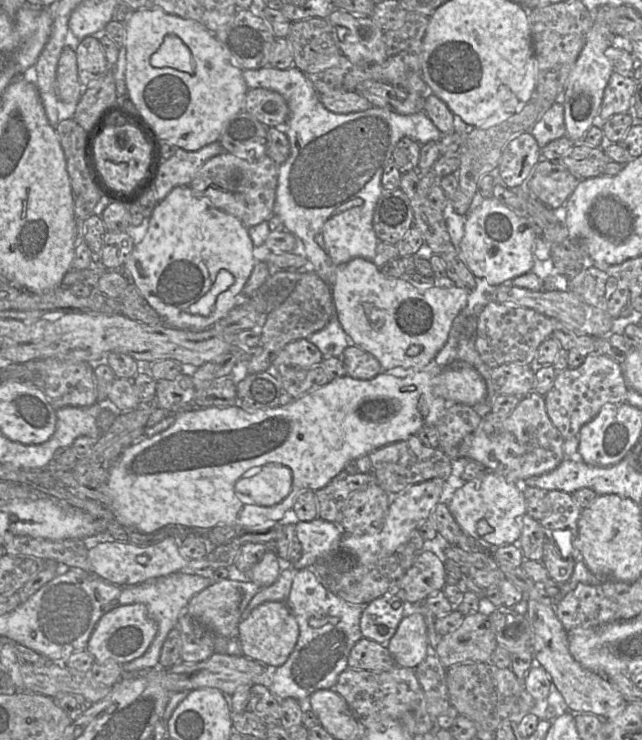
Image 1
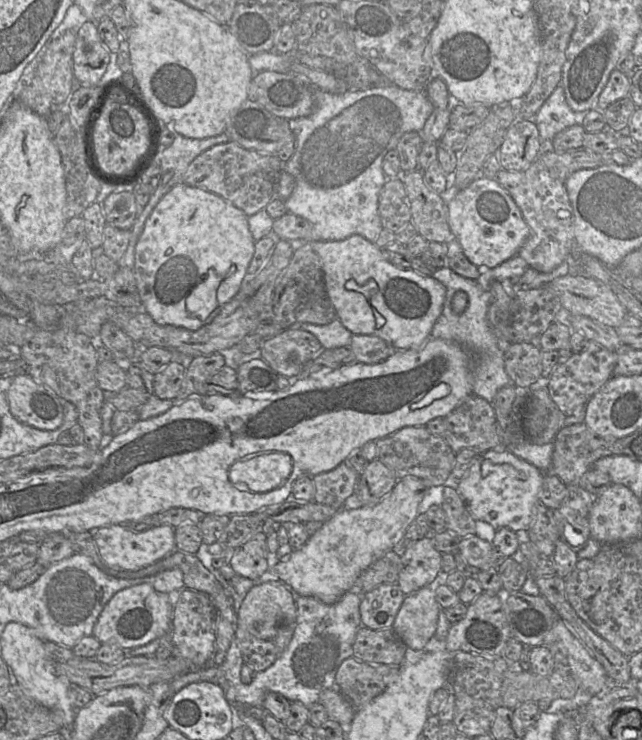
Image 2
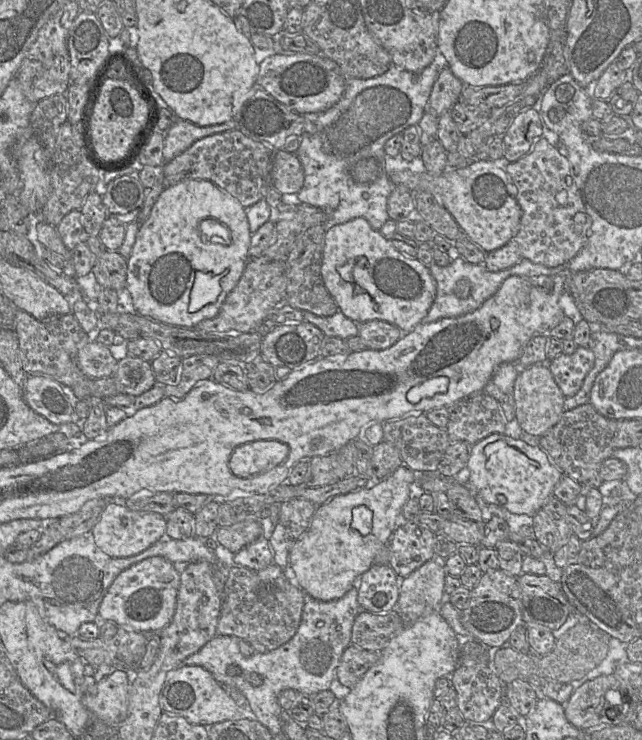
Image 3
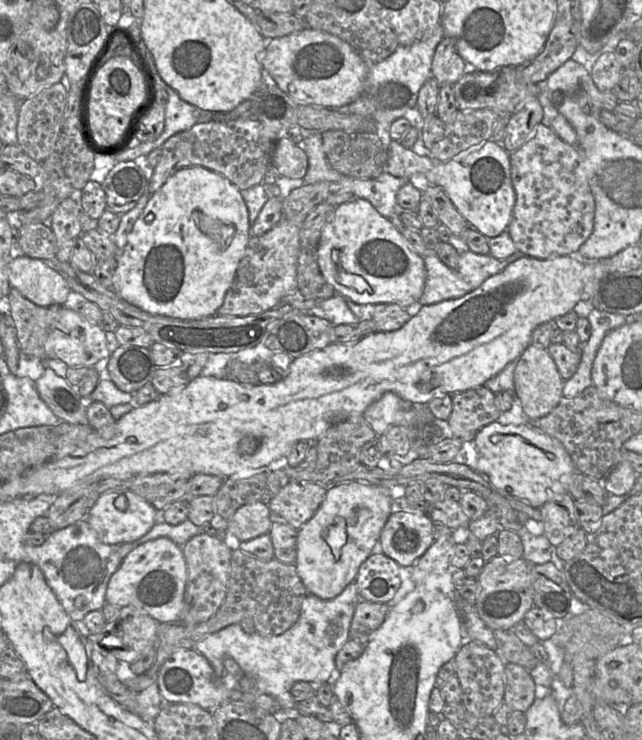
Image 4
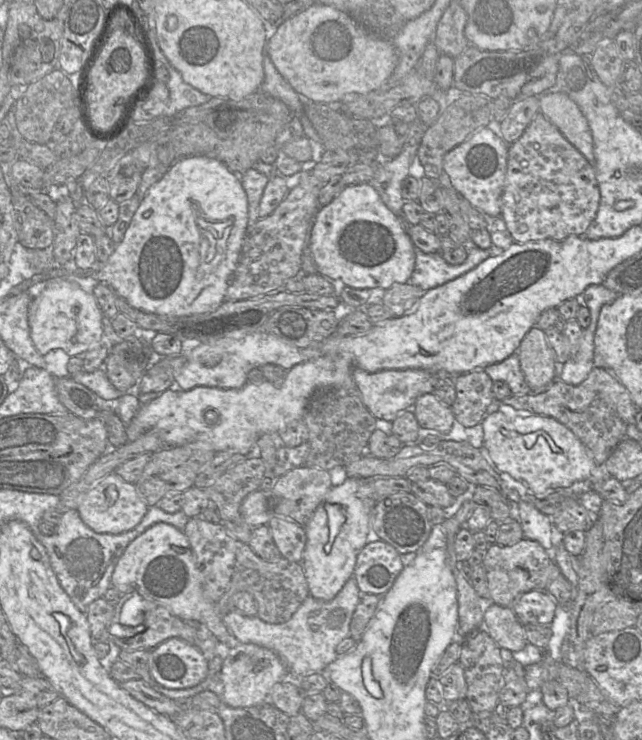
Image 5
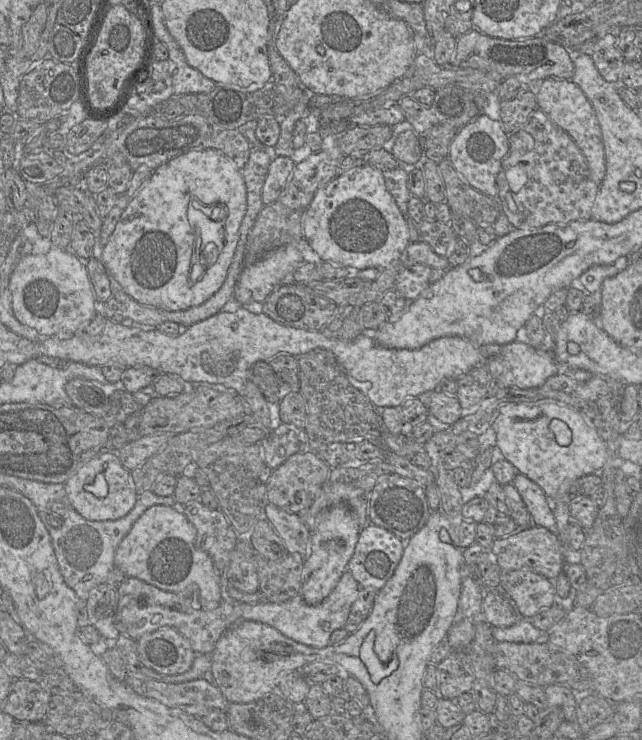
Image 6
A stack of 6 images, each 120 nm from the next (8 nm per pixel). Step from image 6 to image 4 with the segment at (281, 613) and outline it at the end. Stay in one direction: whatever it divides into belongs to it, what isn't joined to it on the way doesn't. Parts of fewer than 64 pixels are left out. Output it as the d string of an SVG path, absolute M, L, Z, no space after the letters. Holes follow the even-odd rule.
M354 582L331 600L307 594L298 620L280 635L263 636L256 631L248 634L237 623L207 634L193 649L208 660L217 679L223 677L224 659L233 658L243 674L254 680L256 692L268 694L278 702L279 710L274 715L283 723L288 717L294 718L296 701L290 690L296 682L305 681L316 686L328 682L333 672L338 676L335 657L350 638L353 614L361 600Z

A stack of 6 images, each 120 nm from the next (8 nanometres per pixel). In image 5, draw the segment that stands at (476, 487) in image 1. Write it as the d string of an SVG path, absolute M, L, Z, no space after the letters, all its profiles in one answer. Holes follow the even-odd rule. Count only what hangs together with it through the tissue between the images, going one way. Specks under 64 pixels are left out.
M499 409L486 414L481 422L483 448L499 473L507 473L522 483L537 499L543 499L573 483L590 479L608 479L605 463L597 465L584 444L566 426L543 415L518 416L504 414Z

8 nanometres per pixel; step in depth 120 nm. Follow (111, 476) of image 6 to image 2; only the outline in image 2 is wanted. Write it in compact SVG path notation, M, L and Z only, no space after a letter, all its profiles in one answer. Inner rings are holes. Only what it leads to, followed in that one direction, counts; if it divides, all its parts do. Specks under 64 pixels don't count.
M115 524L100 527L93 537L103 564L112 569L136 571L163 559L176 548L174 528L169 525L134 531L128 526Z

